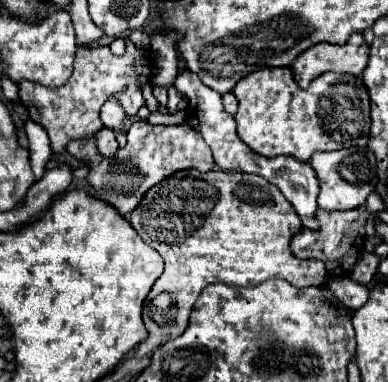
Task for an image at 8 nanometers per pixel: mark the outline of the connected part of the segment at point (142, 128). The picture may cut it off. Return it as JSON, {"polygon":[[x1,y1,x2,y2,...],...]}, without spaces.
{"polygon":[[137,121,127,131,127,147,119,149,115,159,105,159,95,145,95,139,81,139,81,143,69,143,67,151,89,163,91,173,87,181,95,187,95,197,117,207,121,215,131,213,145,191,157,185,161,179,173,175,183,169,199,169,209,171,215,167,213,155,199,135,189,123,183,125,151,125,147,121]]}

